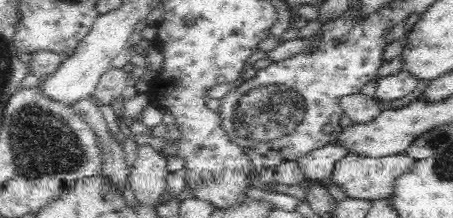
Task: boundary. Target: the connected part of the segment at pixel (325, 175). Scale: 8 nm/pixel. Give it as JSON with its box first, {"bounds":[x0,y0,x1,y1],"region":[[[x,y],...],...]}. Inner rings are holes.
{"bounds":[296,142,349,183],"region":[[[334,142],[310,151],[296,161],[305,174],[306,180],[326,183],[333,175],[332,170],[335,163],[341,161],[347,154],[349,154],[349,150],[341,142]]]}

